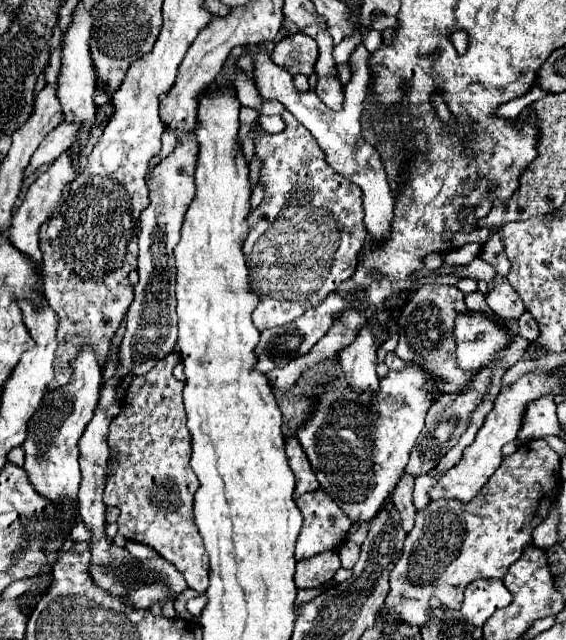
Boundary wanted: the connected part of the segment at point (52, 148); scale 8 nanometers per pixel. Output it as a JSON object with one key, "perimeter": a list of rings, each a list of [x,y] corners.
{"perimeter":[[[61,121],[59,127],[55,127],[37,147],[25,175],[31,175],[37,167],[45,163],[53,163],[63,151],[67,151],[67,147],[71,147],[71,139],[75,139],[75,127],[71,127],[71,123]]]}

